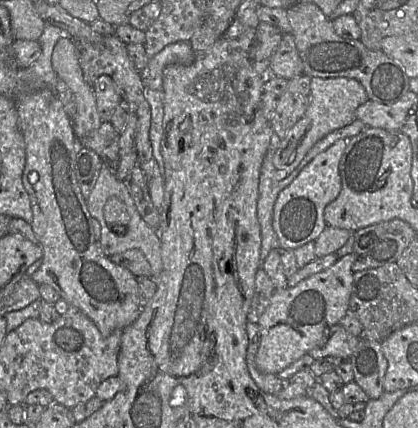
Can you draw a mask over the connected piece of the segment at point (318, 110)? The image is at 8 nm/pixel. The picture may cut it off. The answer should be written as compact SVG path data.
M318 78L310 80L309 106L303 117L281 139L273 157L273 165L277 169L276 180L288 176L302 161L308 151L329 133L347 126L356 120L356 110L368 101L364 87L350 78Z

